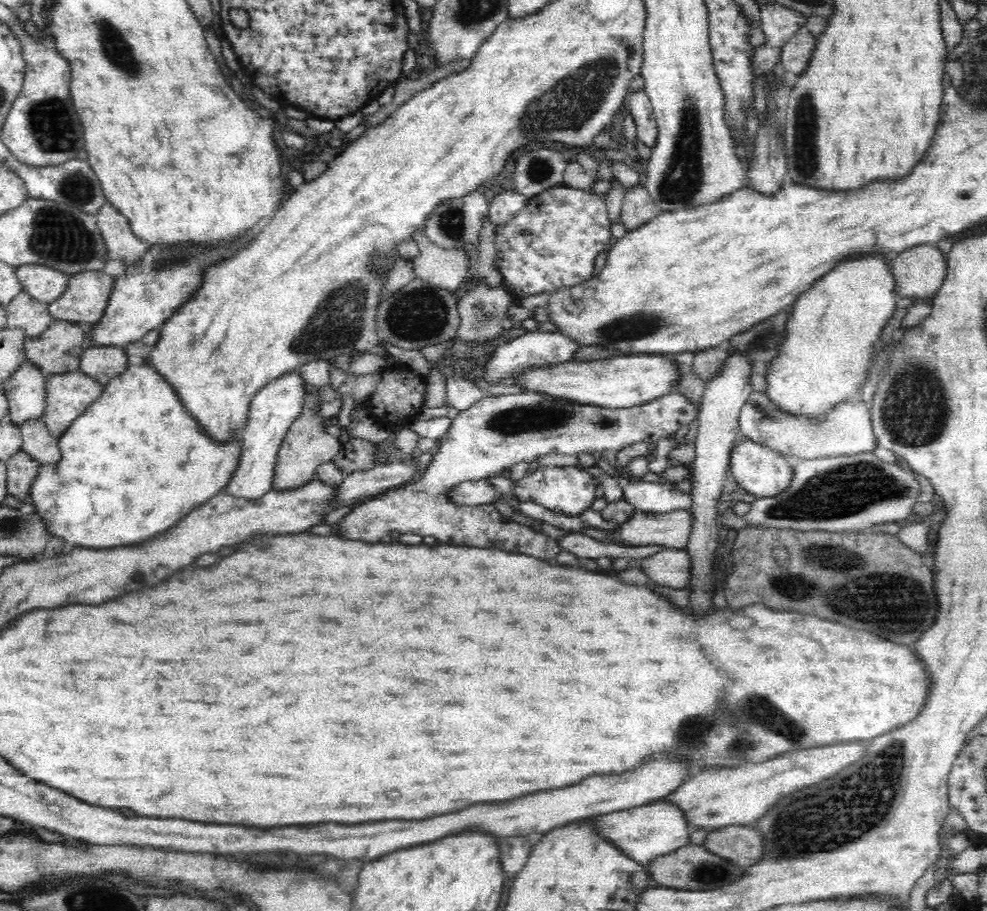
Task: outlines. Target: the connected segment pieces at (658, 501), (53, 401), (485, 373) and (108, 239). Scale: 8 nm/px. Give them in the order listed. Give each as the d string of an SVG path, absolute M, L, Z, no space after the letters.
M621 481L623 500L636 511L662 514L674 510L689 510L692 506L690 493L670 491L656 482L628 483Z
M81 371L45 375L47 398L42 418L50 435L64 435L86 408L100 398L104 387Z
M527 331L494 348L492 354L477 371L486 382L499 384L500 381L511 381L513 372L519 371L522 367L548 367L548 365L572 361L572 356L575 356L580 348L578 341L564 333Z
M104 204L95 217L106 243L108 260L122 259L128 266L145 255L148 248L145 247L144 240L132 232L128 217L123 216L112 204Z

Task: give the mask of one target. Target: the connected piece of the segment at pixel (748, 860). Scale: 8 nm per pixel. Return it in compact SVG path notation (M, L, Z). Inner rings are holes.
M728 825L708 830L702 846L720 859L745 868L763 855L763 836L757 828Z

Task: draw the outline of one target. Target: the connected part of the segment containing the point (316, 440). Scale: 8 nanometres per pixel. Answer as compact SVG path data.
M303 386L303 388L304 404L302 412L297 417L296 422L288 429L288 434L286 434L284 442L280 446L280 452L277 453L275 478L272 487L274 490L295 489L300 485L308 484L309 481L317 478L316 468L322 462L331 461L336 453L340 452L341 442L339 438L330 438L330 434L324 432L324 428L322 428L324 418L320 418L318 412L316 412L322 404L318 400L318 392L312 386Z

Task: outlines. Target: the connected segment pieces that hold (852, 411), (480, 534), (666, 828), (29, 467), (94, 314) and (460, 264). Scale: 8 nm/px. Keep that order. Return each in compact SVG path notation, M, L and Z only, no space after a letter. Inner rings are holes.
M763 392L748 397L739 415L740 435L764 445L781 456L796 456L804 460L857 456L873 451L879 446L871 422L871 409L864 401L844 401L835 404L824 422L815 424L807 416L791 416L781 412Z
M677 391L669 392L650 402L631 406L630 408L596 407L591 404L572 403L571 400L552 399L551 396L539 392L522 392L500 396L488 396L478 400L468 410L461 410L457 418L452 420L450 429L441 437L438 453L429 455L429 463L418 478L410 483L396 487L396 490L387 489L386 494L370 500L359 501L346 508L333 519L333 527L340 536L350 540L362 542L378 542L384 534L400 532L401 534L419 534L420 536L434 536L437 542L444 542L455 546L468 546L475 548L498 548L505 552L526 554L540 560L552 560L562 551L559 541L552 539L542 532L534 530L527 525L520 525L510 517L502 515L494 505L476 507L455 506L447 496L454 486L465 482L486 479L501 475L503 470L508 470L518 462L536 461L538 457L546 454L576 455L582 453L601 453L602 451L620 451L628 445L647 442L653 447L659 440L672 438L682 425L689 425L698 418L698 406L691 404L683 394Z
M658 800L623 811L598 815L592 817L591 822L596 831L600 832L600 836L612 840L620 851L624 851L628 857L632 857L643 866L656 857L691 844L692 829L684 817L684 809L670 801Z
M19 450L6 462L7 466L7 491L14 498L29 505L30 492L36 478L39 476L40 463Z
M100 271L70 276L64 294L48 304L53 320L67 323L99 324L115 285L115 278Z
M424 230L411 234L419 246L419 253L413 260L417 278L426 280L436 288L454 292L466 278L469 254L464 248L440 248L436 246Z

